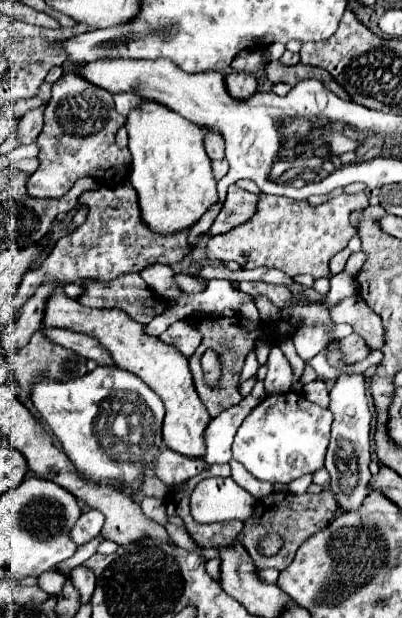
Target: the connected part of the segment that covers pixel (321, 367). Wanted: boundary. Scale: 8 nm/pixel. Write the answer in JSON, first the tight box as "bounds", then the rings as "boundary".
{"bounds":[307,351,339,380],"boundary":[[[321,351],[317,356],[312,358],[307,364],[311,365],[316,371],[319,378],[324,380],[337,380],[339,370],[329,365],[325,351]]]}

